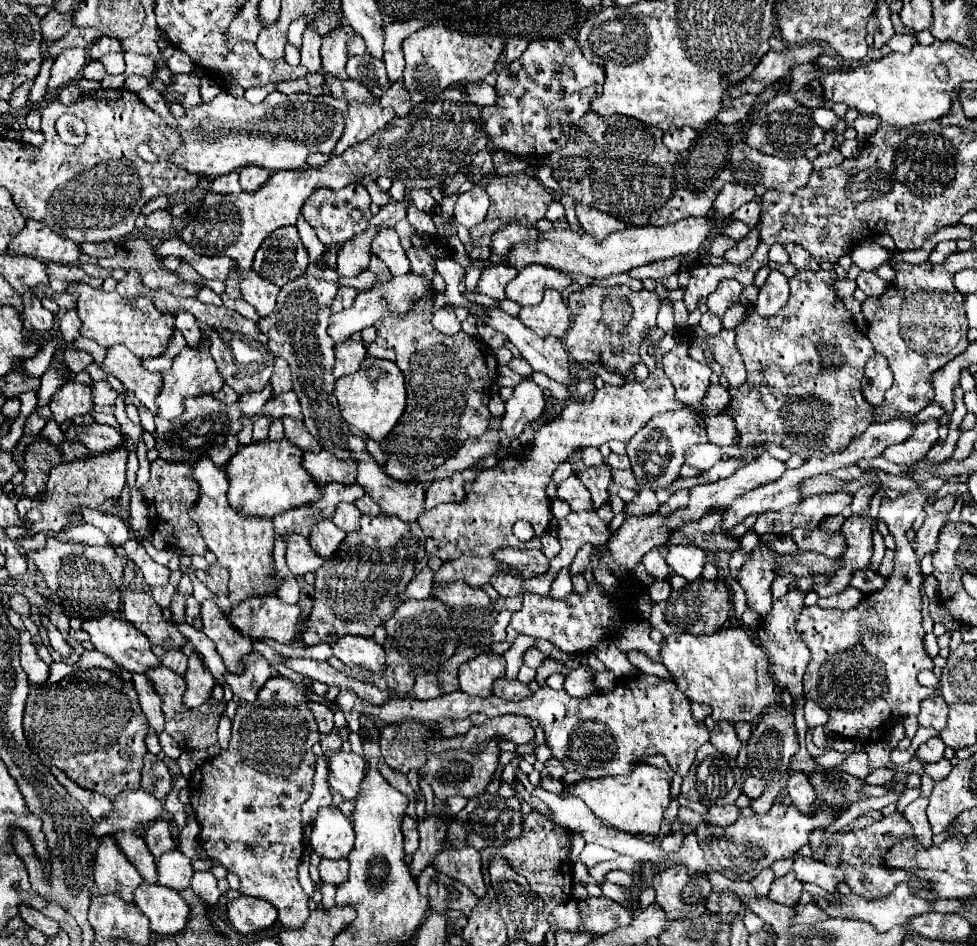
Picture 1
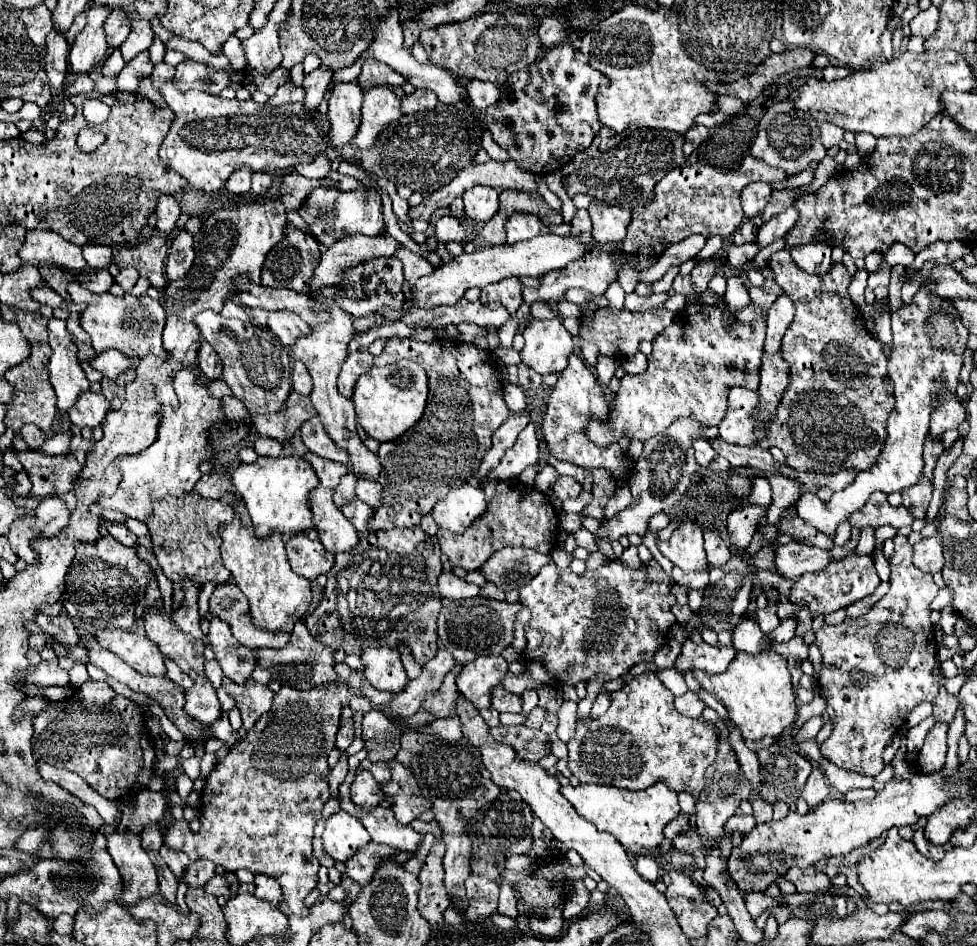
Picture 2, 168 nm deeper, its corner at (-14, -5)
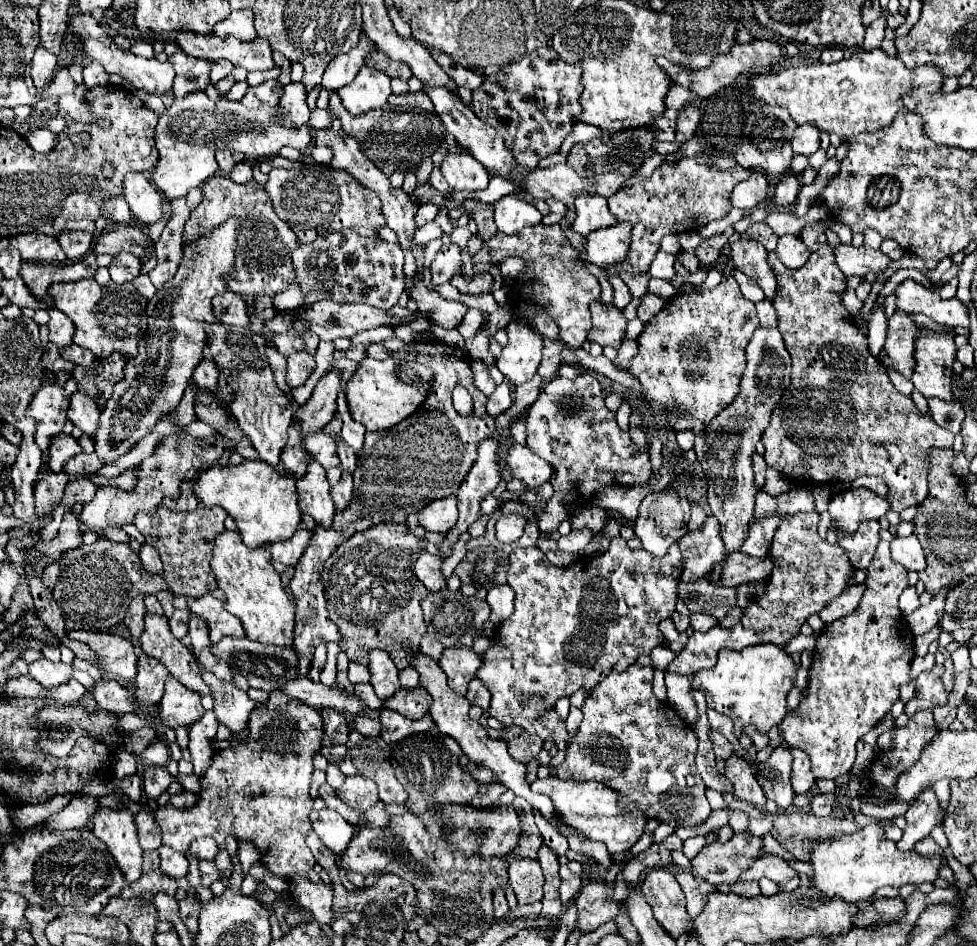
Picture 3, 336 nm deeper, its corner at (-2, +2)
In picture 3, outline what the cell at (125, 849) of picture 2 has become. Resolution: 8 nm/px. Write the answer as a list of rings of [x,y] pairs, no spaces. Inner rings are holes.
[[[100,808],[94,814],[92,822],[92,832],[108,846],[124,876],[130,882],[138,880],[142,874],[142,848],[138,842],[138,830],[130,808]]]

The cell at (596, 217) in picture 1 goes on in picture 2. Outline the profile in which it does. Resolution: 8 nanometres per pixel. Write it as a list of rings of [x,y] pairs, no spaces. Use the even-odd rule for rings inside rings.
[[[592,201],[588,207],[592,219],[592,239],[600,243],[622,243],[632,215],[628,209],[612,207],[600,201]]]

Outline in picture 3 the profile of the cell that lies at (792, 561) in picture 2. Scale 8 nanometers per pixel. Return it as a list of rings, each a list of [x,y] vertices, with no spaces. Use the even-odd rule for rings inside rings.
[[[728,554],[718,574],[718,586],[738,586],[742,582],[758,582],[772,570],[772,558],[752,558],[746,554]]]

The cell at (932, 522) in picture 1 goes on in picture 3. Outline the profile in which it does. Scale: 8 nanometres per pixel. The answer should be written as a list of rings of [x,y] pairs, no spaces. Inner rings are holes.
[[[914,534],[908,538],[894,538],[890,542],[890,554],[892,554],[892,560],[902,564],[906,570],[918,572],[918,570],[924,570],[926,566],[922,546]]]

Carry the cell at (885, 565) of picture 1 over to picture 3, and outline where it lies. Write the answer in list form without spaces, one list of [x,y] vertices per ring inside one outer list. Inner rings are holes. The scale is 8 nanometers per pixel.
[[[864,584],[846,588],[846,590],[840,594],[840,598],[830,600],[830,604],[826,604],[826,606],[820,610],[820,614],[818,614],[820,620],[822,620],[824,624],[832,624],[834,620],[838,620],[838,618],[854,612],[856,606],[858,606],[858,602],[860,602],[860,598],[862,598],[862,592],[864,592]]]

